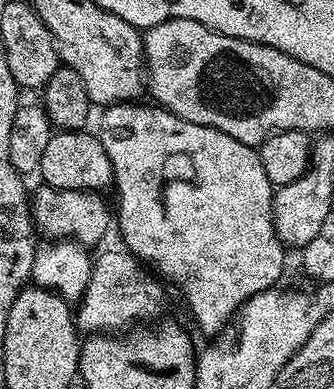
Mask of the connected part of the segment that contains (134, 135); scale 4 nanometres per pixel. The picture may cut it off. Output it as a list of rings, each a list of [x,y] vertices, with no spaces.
[[[130,102],[127,104],[110,104],[101,116],[99,135],[103,142],[103,150],[107,150],[107,158],[111,158],[113,167],[113,183],[117,192],[117,208],[115,204],[115,224],[121,227],[121,236],[125,239],[124,247],[132,252],[142,264],[148,266],[162,281],[174,284],[185,295],[189,308],[193,311],[193,320],[206,332],[213,336],[225,327],[230,327],[231,321],[245,304],[255,294],[266,292],[274,287],[285,268],[286,245],[277,237],[273,225],[273,194],[275,185],[267,178],[267,170],[263,170],[260,151],[252,144],[244,144],[231,134],[223,134],[211,126],[199,126],[195,122],[187,122],[174,112],[154,106],[152,103]]]

